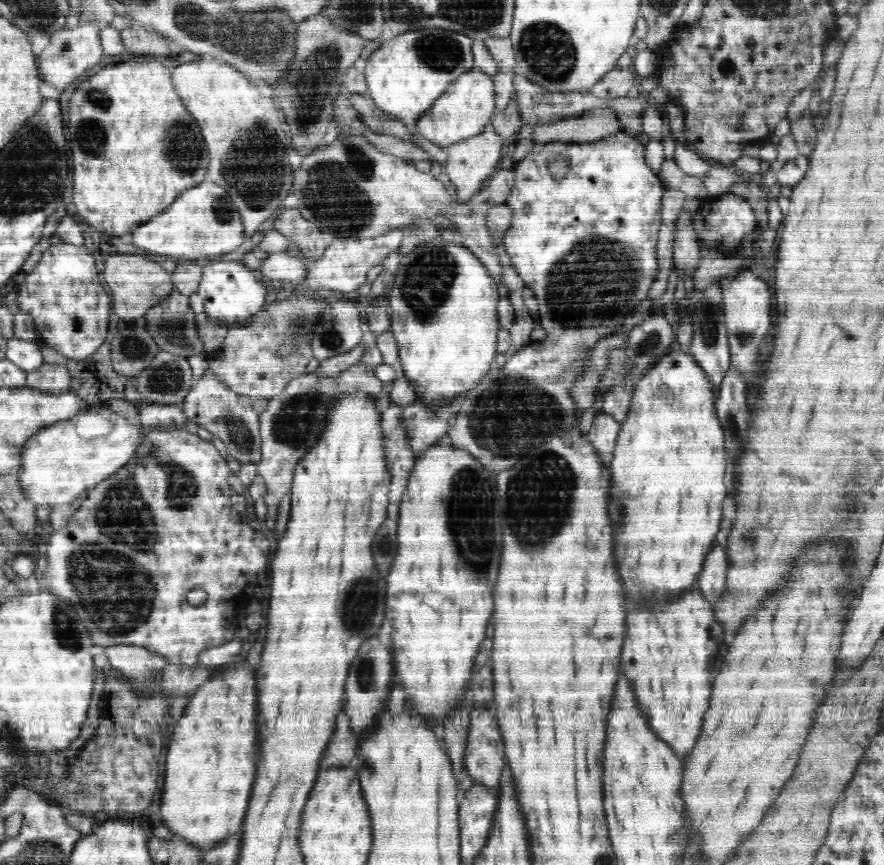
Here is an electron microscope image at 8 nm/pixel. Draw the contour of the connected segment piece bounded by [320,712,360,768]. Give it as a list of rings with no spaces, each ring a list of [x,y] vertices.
[[[340,712],[336,718],[336,729],[332,742],[324,752],[324,760],[320,760],[322,768],[348,767],[359,747],[360,737],[354,735],[350,728],[350,716]]]

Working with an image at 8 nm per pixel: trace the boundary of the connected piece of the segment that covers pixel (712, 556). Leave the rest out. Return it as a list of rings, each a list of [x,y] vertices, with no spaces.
[[[716,544],[716,548],[704,559],[703,570],[698,576],[698,588],[706,596],[708,602],[718,602],[718,598],[724,594],[724,582],[726,582],[726,552],[722,546]]]

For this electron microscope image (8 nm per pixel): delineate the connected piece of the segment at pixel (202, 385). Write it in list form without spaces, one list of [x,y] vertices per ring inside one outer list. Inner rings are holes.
[[[207,370],[199,380],[194,381],[181,406],[188,422],[192,421],[192,424],[198,424],[213,436],[218,436],[232,458],[239,463],[258,464],[262,455],[262,439],[259,433],[259,415],[254,411],[253,402],[252,397],[229,390],[224,383],[220,383],[220,379],[216,379],[216,375],[212,375],[212,371]]]

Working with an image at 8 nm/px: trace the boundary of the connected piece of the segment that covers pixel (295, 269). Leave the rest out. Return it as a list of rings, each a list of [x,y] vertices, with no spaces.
[[[285,251],[269,254],[257,272],[273,288],[295,285],[306,278],[305,262],[301,258],[286,254]]]

